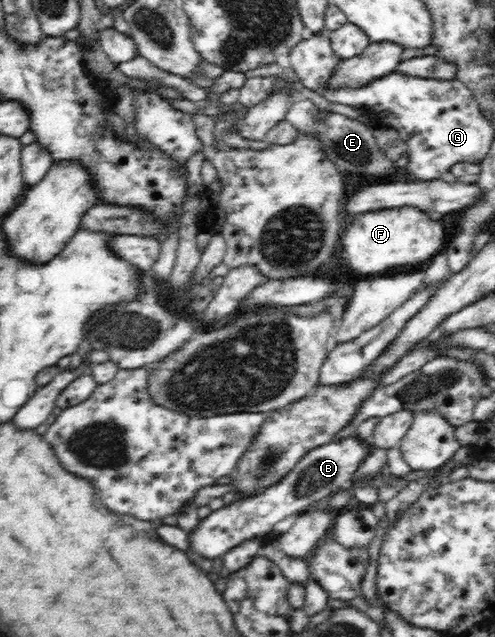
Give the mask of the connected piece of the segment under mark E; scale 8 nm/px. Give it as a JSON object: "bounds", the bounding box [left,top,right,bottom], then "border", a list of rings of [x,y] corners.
{"bounds":[285,99,403,178],"border":[[[305,99],[302,101],[294,102],[289,109],[289,112],[285,115],[285,120],[291,123],[302,134],[314,134],[320,142],[322,142],[322,148],[328,154],[331,162],[336,164],[336,168],[342,171],[350,171],[350,173],[356,173],[363,177],[388,177],[394,178],[397,172],[403,172],[396,166],[396,162],[392,162],[382,150],[380,146],[376,144],[376,138],[373,134],[373,125],[366,126],[363,122],[355,119],[350,119],[342,114],[329,112],[324,119],[319,117],[317,113],[317,107],[311,100]]]}

